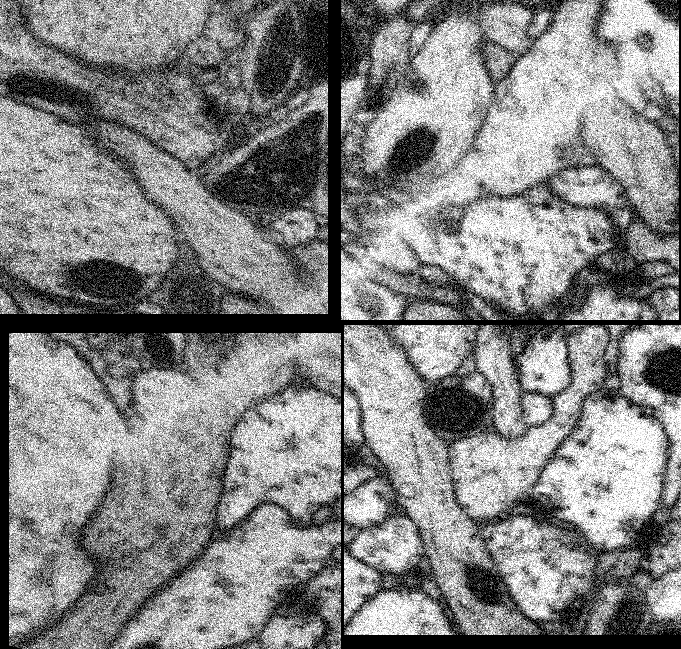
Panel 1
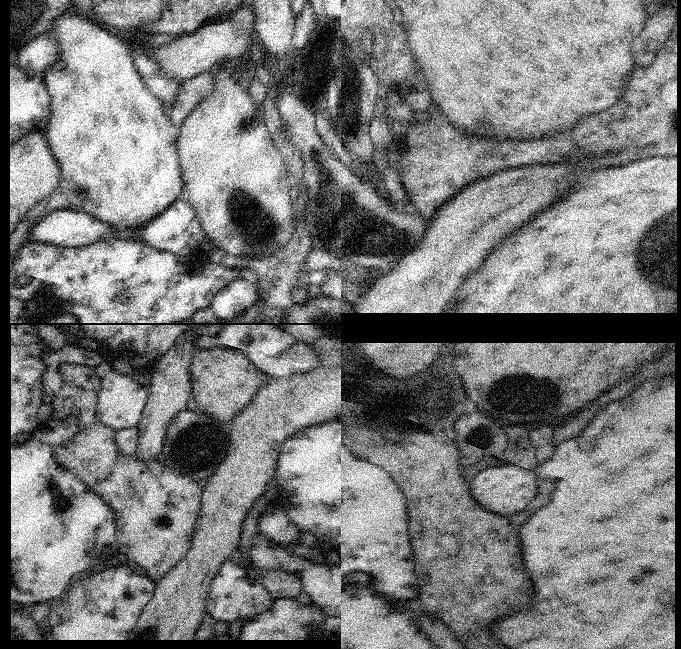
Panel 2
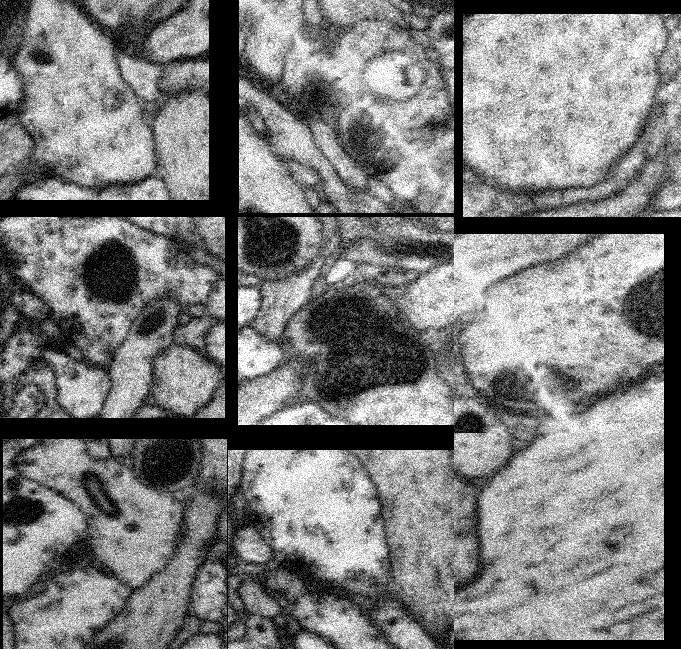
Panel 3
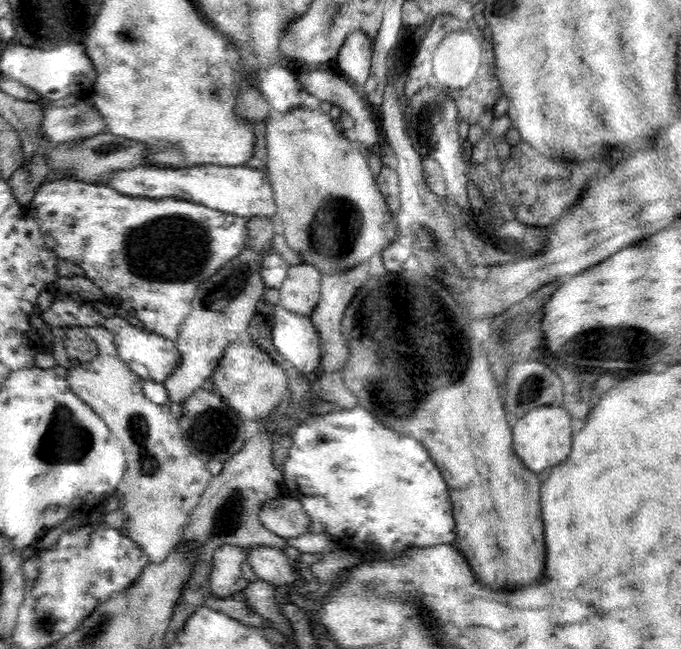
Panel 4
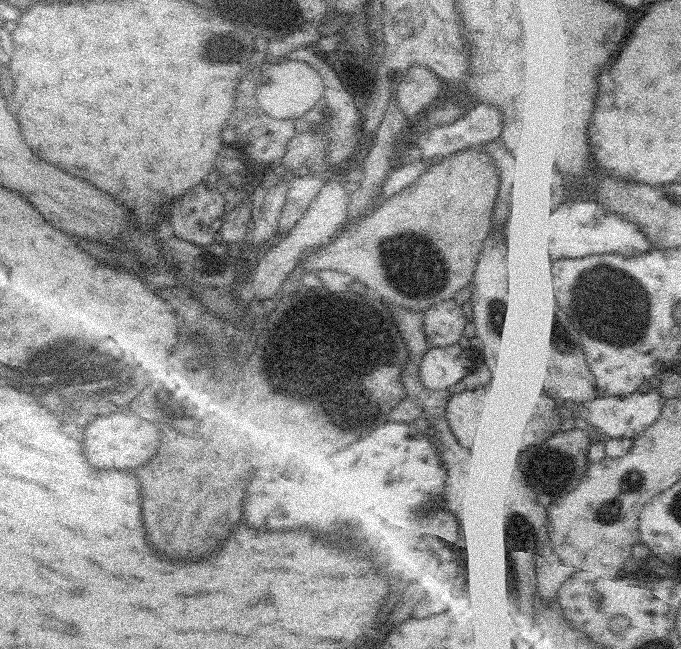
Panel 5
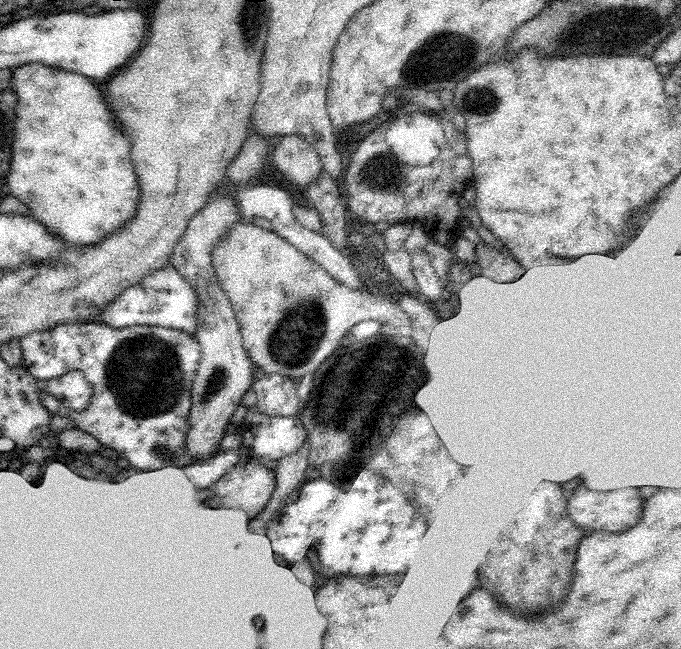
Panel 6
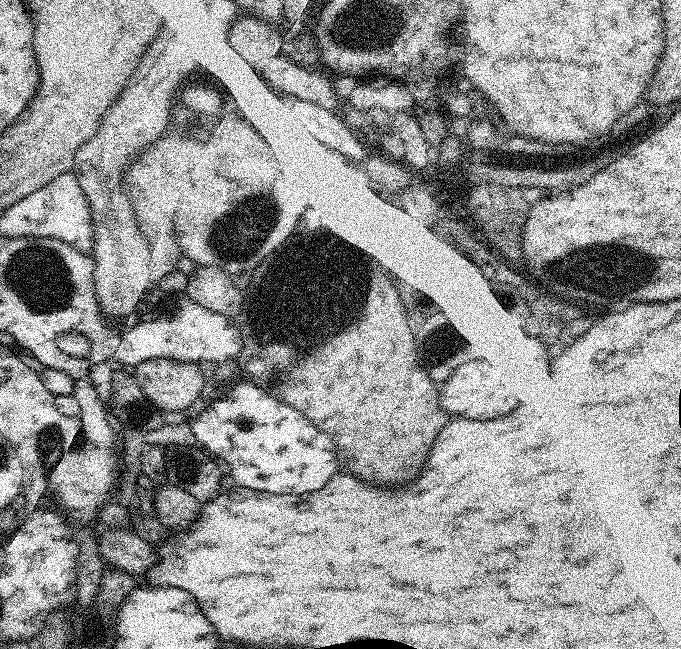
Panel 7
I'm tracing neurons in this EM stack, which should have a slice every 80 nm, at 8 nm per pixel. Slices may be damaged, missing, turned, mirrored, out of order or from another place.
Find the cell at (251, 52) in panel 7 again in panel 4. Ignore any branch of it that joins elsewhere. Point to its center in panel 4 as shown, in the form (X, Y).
(355, 57)

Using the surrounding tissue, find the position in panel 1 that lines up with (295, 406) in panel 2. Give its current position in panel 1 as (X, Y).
(359, 359)

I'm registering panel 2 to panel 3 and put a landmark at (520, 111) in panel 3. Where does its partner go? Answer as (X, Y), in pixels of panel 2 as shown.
(488, 66)

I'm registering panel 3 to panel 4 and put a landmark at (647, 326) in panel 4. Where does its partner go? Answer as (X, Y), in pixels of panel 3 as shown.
(565, 359)

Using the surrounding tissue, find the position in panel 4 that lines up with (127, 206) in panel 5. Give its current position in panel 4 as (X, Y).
(615, 181)

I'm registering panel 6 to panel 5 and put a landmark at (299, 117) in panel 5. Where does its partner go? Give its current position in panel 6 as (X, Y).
(403, 167)

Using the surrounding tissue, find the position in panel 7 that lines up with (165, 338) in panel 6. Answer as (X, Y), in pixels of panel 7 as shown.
(57, 246)

